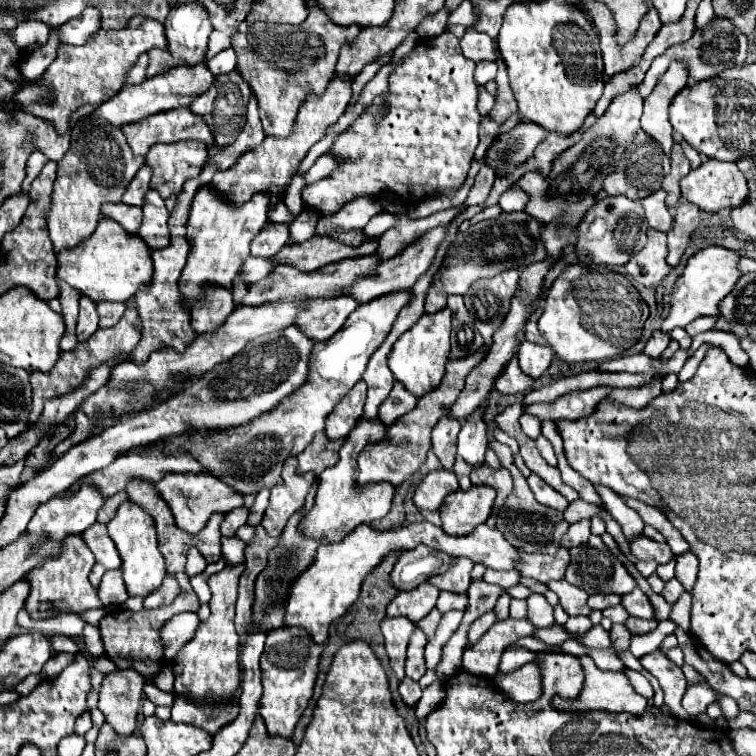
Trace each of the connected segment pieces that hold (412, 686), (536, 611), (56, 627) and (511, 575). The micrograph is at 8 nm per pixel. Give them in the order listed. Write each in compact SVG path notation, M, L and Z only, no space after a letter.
M405 677L403 681L401 681L401 685L399 685L399 693L401 693L401 699L403 699L403 703L407 705L407 707L413 707L419 699L421 699L421 685L417 683L417 681L413 681L413 679L409 679L409 677Z
M533 593L527 599L529 605L529 613L527 619L535 625L535 627L551 627L553 625L553 607L547 603L547 599L543 595Z
M21 611L17 615L17 623L29 631L39 631L45 633L47 637L53 635L67 635L67 637L79 637L83 633L85 621L79 615L59 615L59 617L51 617L51 619L31 619L25 611Z
M487 569L483 579L487 583L495 583L495 585L499 585L503 589L509 589L509 587L519 583L519 573L517 571L493 571L493 569Z

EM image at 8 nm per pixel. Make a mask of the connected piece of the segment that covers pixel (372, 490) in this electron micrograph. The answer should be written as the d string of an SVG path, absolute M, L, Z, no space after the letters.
M357 423L357 427L347 435L345 445L339 451L339 461L337 465L325 469L321 477L321 485L317 489L315 505L313 509L301 519L299 531L307 539L321 541L325 539L327 543L341 541L341 537L349 535L355 527L361 523L373 523L375 519L381 519L383 515L389 513L391 509L391 499L393 499L393 485L389 483L369 483L365 489L359 489L357 485L357 455L363 451L363 447L371 441L381 441L385 437L385 427L381 423Z

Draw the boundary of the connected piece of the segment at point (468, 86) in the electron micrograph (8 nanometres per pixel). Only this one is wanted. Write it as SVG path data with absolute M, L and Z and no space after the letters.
M445 31L439 37L421 39L417 49L409 53L397 65L397 69L389 77L389 93L383 97L387 107L381 107L381 97L365 111L361 119L357 119L351 129L347 129L333 143L331 151L345 159L345 165L337 169L333 175L307 185L303 189L303 203L321 215L331 215L339 211L345 203L369 195L381 197L383 193L393 193L395 199L407 203L421 201L425 197L441 195L447 187L461 187L465 175L469 171L469 163L473 159L473 151L479 143L479 125L481 113L477 111L479 101L479 85L475 83L475 63L465 59L459 47L459 39Z

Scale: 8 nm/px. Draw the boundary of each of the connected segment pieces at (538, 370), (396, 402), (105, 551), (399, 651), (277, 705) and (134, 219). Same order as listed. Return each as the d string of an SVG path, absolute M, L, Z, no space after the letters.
M523 341L517 353L517 359L519 359L519 367L523 373L527 373L533 379L539 379L551 365L553 349L549 349L549 345L537 345L537 343Z
M395 381L389 397L379 405L379 421L383 425L395 423L399 417L409 413L417 403L417 397L409 393L399 381Z
M95 523L89 529L85 529L81 537L83 537L85 545L91 549L91 553L95 555L97 563L101 563L105 569L119 569L121 567L119 553L115 549L111 537L107 535L107 525Z
M385 617L385 621L381 621L381 633L385 637L385 649L391 659L391 669L399 679L405 677L405 649L413 629L415 625L405 617Z
M279 627L267 633L265 649L261 655L263 695L259 701L259 713L267 725L269 735L291 737L299 717L303 715L313 695L313 685L319 673L317 663L319 663L321 653L323 653L323 645L313 643L309 633L305 633L303 629Z
M103 203L101 213L105 217L117 221L129 233L137 233L141 219L143 219L141 207L133 207L133 205L125 205L125 203Z

